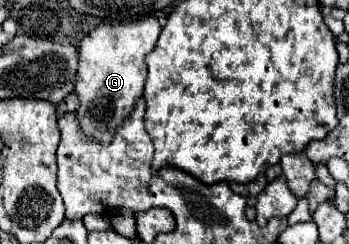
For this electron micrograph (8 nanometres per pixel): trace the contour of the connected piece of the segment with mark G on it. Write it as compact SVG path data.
M154 16L144 20L126 22L102 22L88 36L82 38L78 46L78 72L74 82L74 94L78 94L78 126L86 136L98 140L100 144L110 144L118 126L124 124L126 116L134 110L134 104L144 94L146 82L146 54L154 50L160 36L160 22Z

